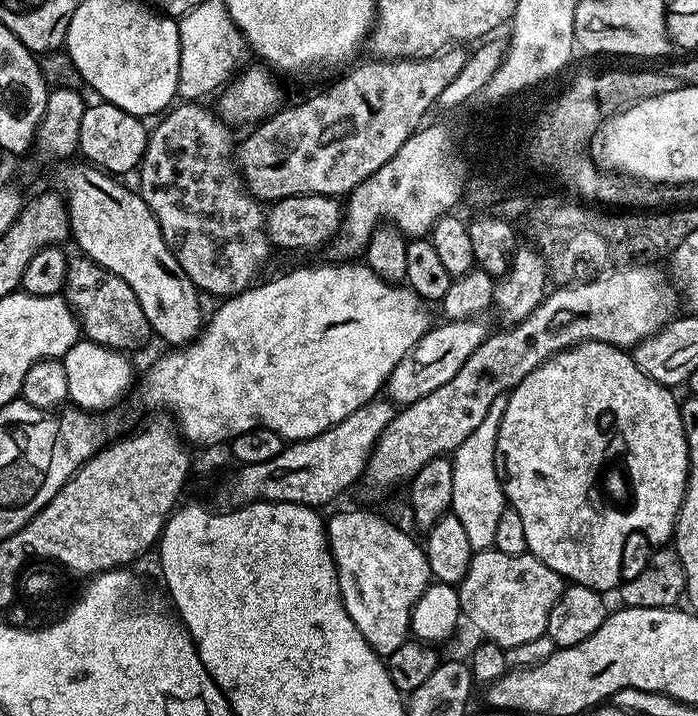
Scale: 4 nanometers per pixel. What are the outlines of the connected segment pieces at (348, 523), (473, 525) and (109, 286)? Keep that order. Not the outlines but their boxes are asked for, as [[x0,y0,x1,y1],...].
[[326,512,432,658],[451,395,507,550],[63,258,154,354]]

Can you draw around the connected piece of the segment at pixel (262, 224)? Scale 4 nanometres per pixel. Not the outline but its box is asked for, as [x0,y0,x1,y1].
[138,102,274,298]

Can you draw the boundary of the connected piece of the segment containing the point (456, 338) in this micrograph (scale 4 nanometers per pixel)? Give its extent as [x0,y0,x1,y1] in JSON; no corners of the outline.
[387,318,490,406]

